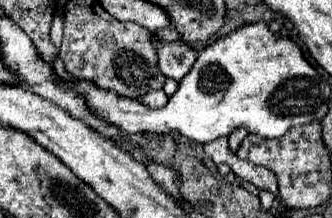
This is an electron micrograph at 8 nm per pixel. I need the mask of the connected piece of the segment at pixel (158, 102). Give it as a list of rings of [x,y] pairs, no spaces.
[[[152,90],[148,92],[142,102],[148,106],[148,108],[164,108],[166,102],[168,102],[168,96],[164,94],[164,90]]]

